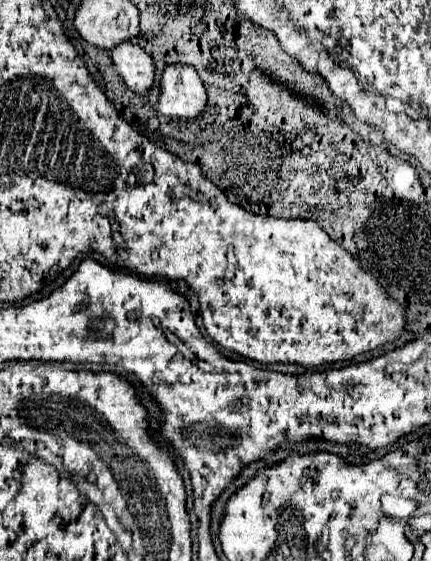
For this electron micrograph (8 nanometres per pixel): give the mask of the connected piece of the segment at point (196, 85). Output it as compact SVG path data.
M168 65L160 83L160 113L176 119L198 119L206 111L206 89L194 67Z

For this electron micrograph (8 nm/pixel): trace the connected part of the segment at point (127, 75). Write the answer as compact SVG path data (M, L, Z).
M122 43L110 51L114 67L122 75L128 89L146 95L154 83L156 67L152 57L134 43Z

